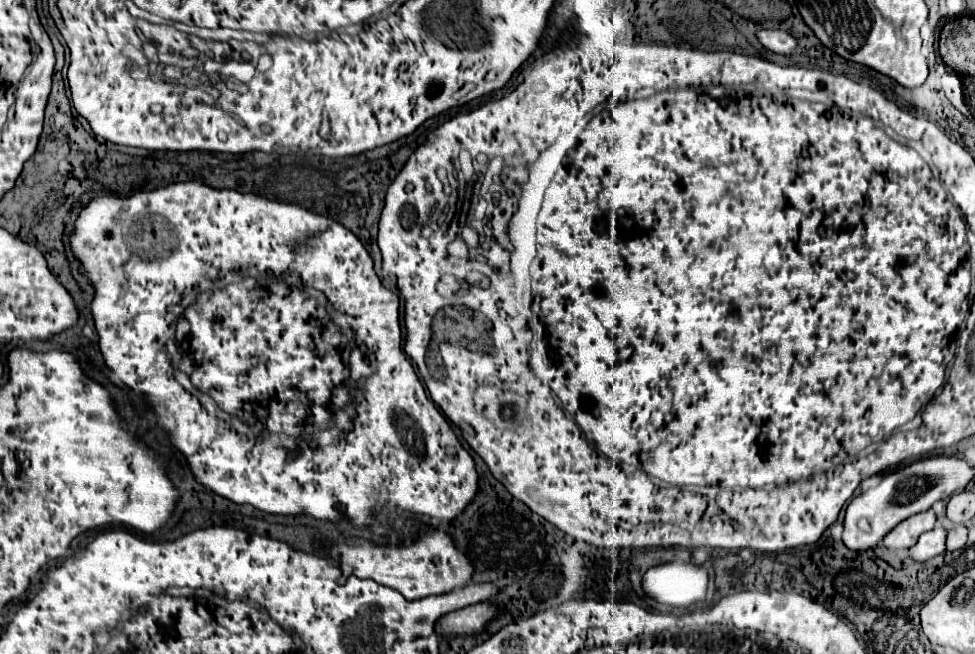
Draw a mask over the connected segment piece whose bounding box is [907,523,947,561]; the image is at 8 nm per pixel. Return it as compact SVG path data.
M937 523L935 529L929 531L929 533L923 533L919 537L917 545L907 553L915 561L927 561L927 559L931 559L935 555L945 553L945 539L947 539L947 531L943 529L941 523Z

